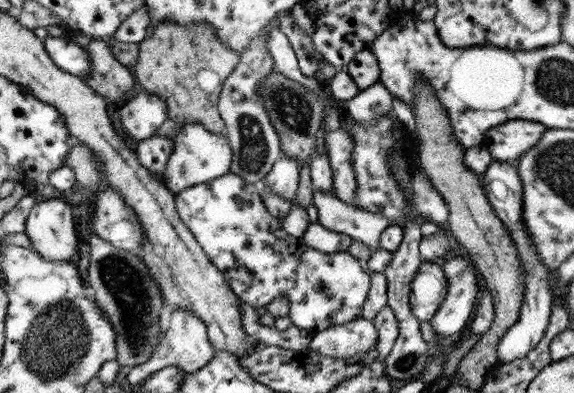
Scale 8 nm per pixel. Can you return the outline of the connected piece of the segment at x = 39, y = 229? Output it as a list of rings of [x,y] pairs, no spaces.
[[[60,197],[37,201],[25,224],[25,233],[30,239],[31,250],[37,251],[41,257],[51,261],[73,261],[77,260],[79,254],[79,241],[77,230],[75,230],[74,214],[77,206],[72,200]]]

